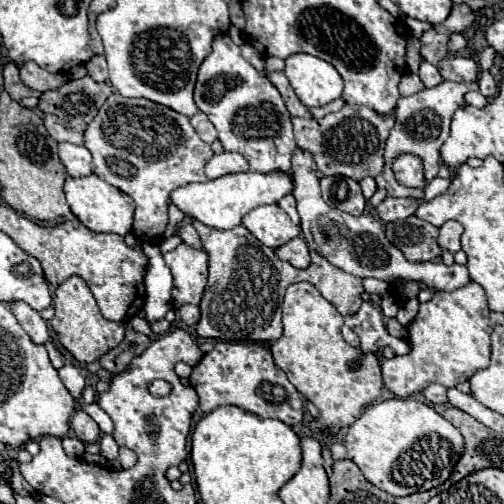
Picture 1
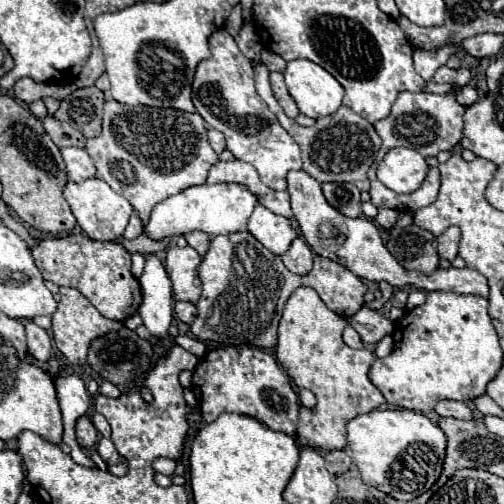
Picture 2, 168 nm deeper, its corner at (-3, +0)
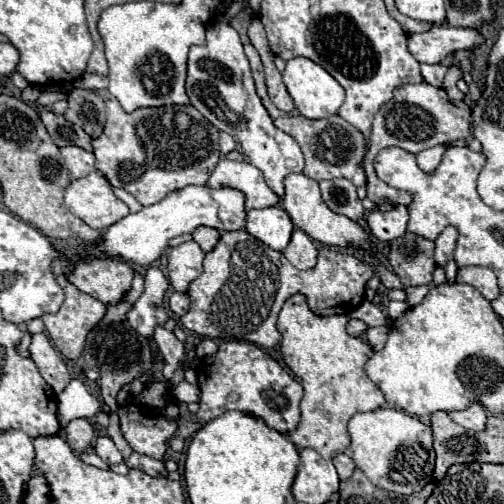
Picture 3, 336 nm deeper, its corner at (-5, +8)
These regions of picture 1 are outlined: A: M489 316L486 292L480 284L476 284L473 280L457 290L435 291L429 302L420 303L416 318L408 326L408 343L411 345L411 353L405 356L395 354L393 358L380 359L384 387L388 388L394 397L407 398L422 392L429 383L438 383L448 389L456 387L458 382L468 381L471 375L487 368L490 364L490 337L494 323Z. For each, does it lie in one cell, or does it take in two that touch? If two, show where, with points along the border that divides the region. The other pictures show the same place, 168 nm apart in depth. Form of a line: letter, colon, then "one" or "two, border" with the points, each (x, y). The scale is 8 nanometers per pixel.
A: one

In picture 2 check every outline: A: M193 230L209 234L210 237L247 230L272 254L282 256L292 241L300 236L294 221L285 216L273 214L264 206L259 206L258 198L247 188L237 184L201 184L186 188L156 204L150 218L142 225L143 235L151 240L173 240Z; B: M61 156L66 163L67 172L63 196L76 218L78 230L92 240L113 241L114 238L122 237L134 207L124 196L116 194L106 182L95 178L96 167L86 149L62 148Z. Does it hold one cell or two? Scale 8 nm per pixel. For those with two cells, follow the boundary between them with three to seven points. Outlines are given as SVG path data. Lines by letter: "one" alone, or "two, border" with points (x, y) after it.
A: two, border (258, 205), (251, 211), (246, 221), (247, 229)
B: two, border (94, 177), (88, 177), (77, 182), (67, 181)

